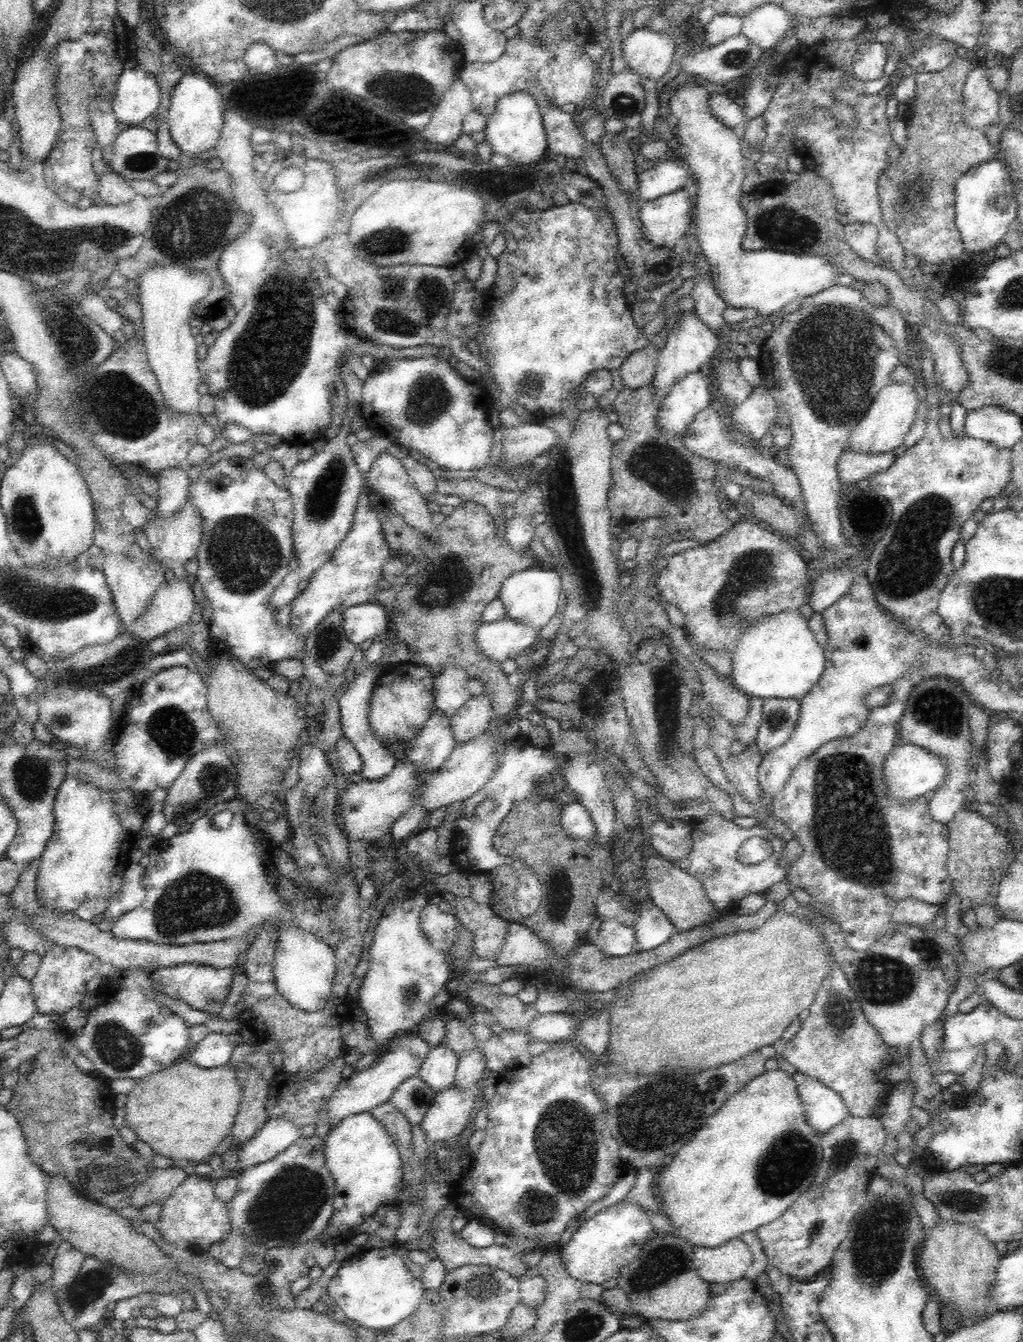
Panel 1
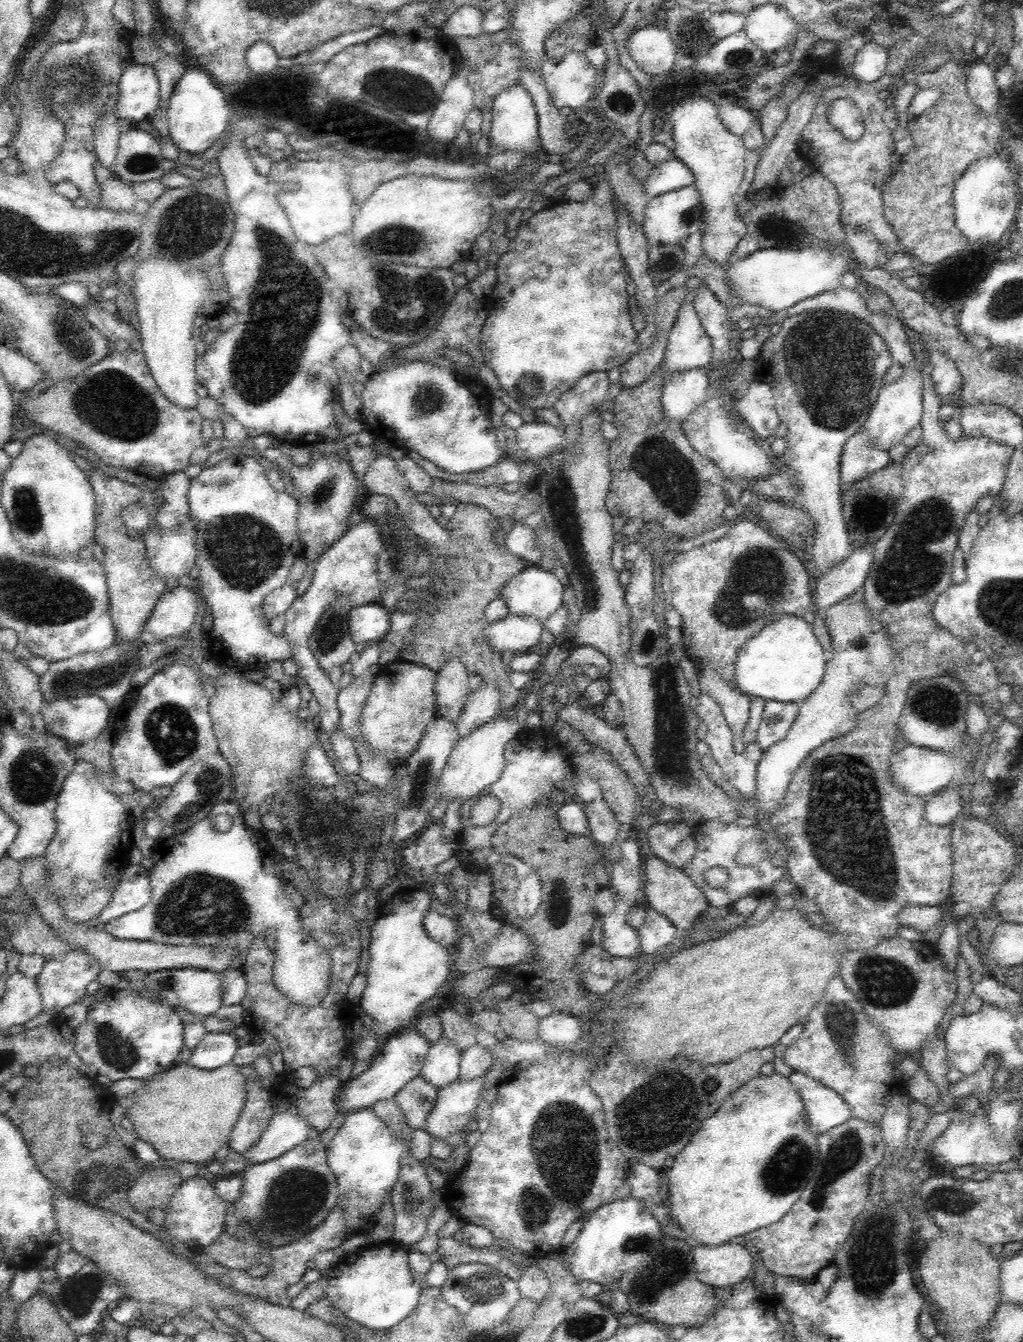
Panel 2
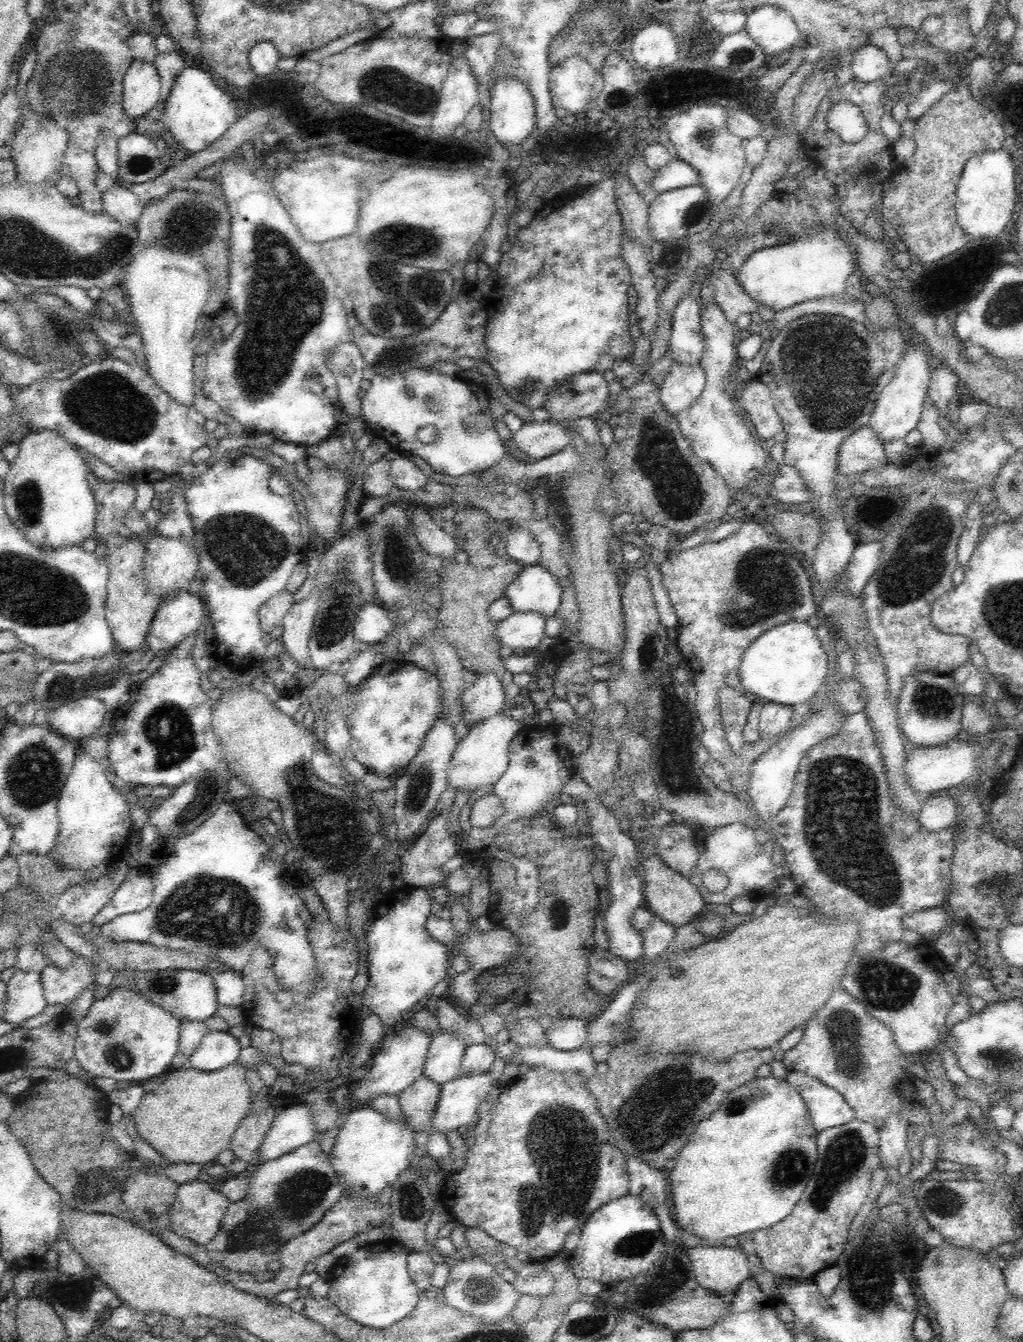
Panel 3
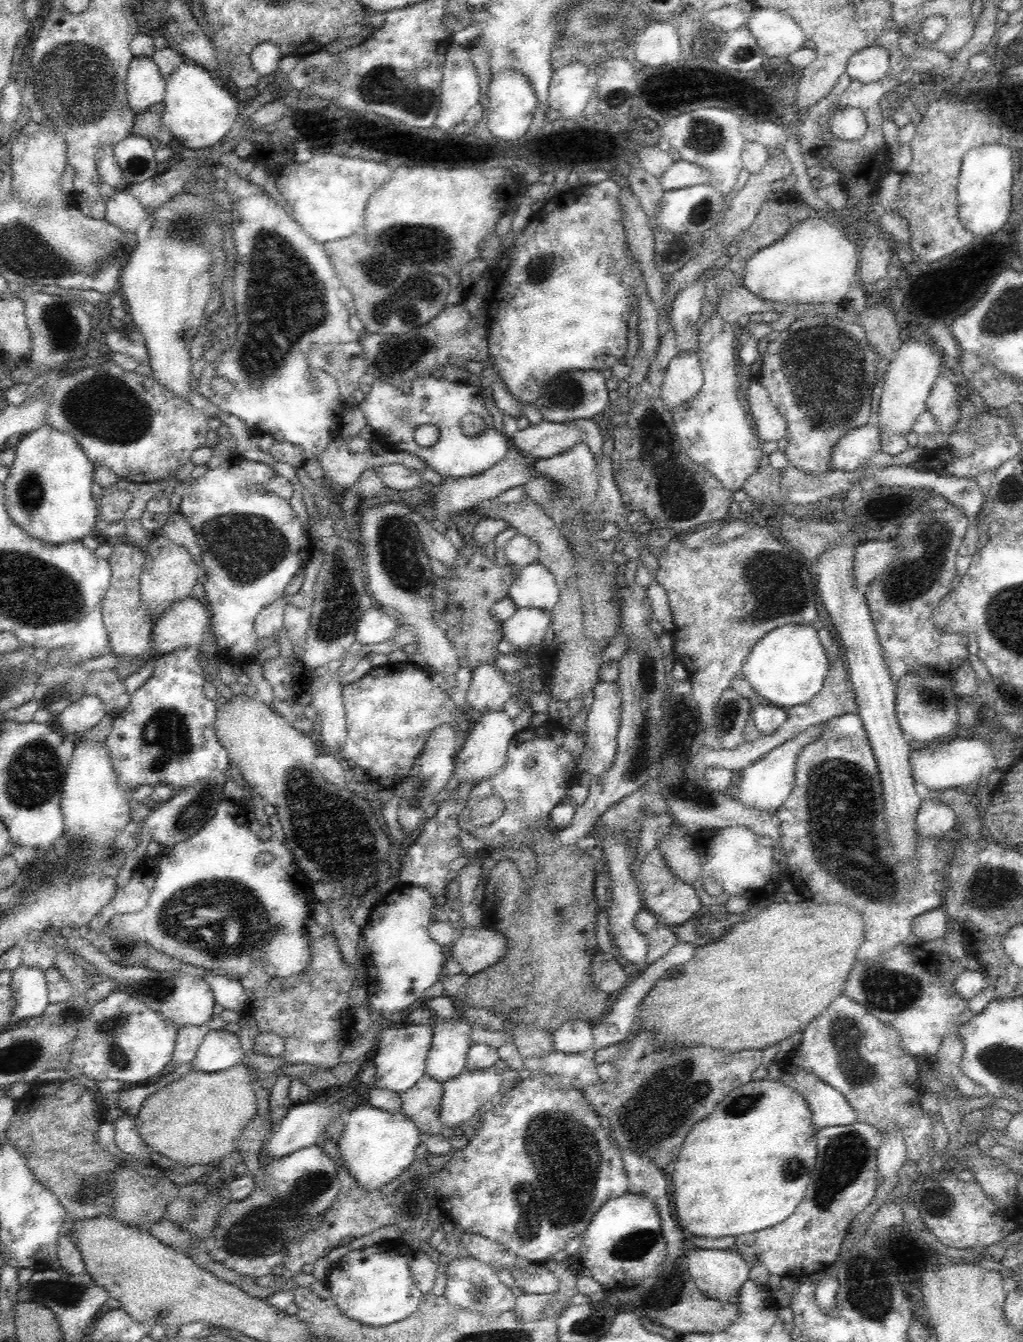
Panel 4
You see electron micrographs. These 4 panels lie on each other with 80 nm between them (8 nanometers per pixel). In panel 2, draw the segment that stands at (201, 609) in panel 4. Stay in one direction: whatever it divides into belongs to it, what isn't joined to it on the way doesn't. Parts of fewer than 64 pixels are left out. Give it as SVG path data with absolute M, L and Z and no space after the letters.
M183 585L165 590L154 606L151 618L138 634L138 641L152 645L189 632L196 621L198 596L197 589L194 594L190 587Z

